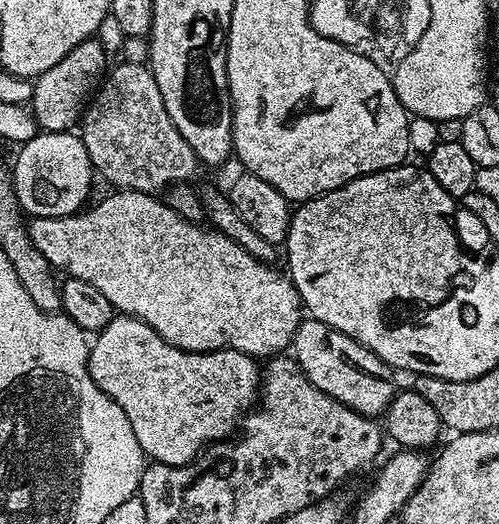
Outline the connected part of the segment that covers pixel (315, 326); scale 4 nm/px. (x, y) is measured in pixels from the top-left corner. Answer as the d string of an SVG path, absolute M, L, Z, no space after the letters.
M307 317L299 324L292 343L292 357L306 379L316 384L320 392L340 400L357 414L385 415L396 393L396 374L387 362L380 360L380 356L373 354L366 346L344 336L344 332L315 318Z

